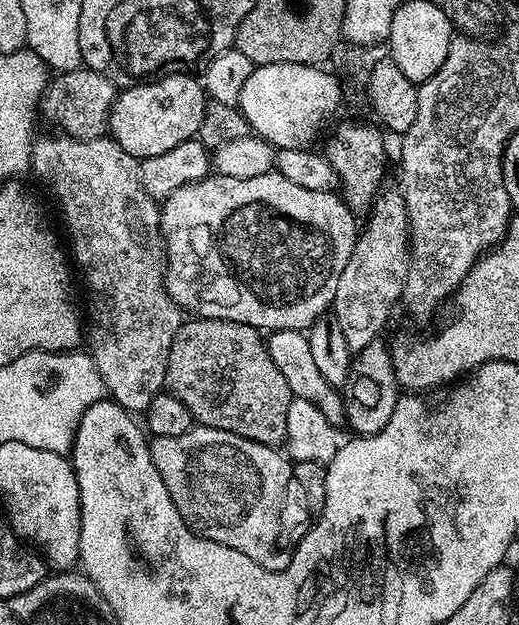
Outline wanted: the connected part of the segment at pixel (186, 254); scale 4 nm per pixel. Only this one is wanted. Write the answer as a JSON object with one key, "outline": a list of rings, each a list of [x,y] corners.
{"outline":[[[275,170],[258,174],[258,178],[230,178],[209,174],[190,186],[184,186],[182,190],[176,190],[163,201],[160,209],[160,228],[164,231],[164,246],[168,249],[168,271],[164,277],[164,284],[168,288],[170,298],[180,309],[206,320],[242,322],[272,332],[307,330],[317,318],[331,309],[334,298],[338,294],[338,281],[342,278],[342,270],[346,270],[350,262],[350,254],[356,245],[358,222],[356,226],[355,219],[357,220],[357,217],[352,209],[336,192],[305,190],[295,182],[290,182],[290,178],[282,178],[282,174]]]}

